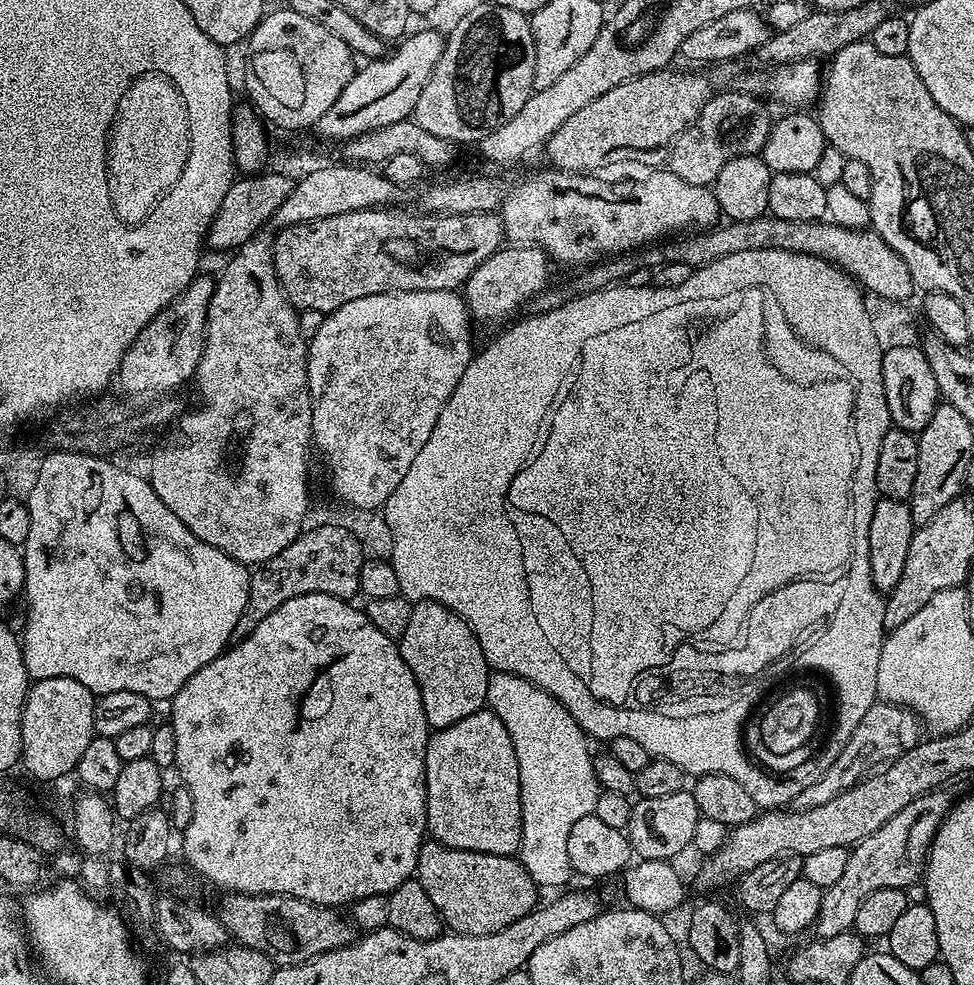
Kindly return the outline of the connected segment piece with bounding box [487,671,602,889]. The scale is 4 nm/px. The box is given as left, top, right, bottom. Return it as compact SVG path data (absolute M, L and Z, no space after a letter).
M493 671L489 675L487 707L500 719L502 726L506 726L506 734L510 734L510 742L514 742L514 754L518 758L522 802L522 838L518 859L530 874L532 881L541 889L560 887L563 889L565 887L563 884L574 876L570 866L570 854L566 850L570 830L574 822L578 822L578 818L592 815L594 802L598 802L598 794L602 791L594 774L592 765L594 752L593 749L588 749L589 737L558 698L534 686L534 682L522 678L516 672Z

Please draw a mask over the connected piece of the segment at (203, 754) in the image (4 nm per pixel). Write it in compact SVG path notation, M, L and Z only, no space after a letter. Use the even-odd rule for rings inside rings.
M302 594L282 602L278 610L266 614L249 636L233 643L214 662L202 666L182 690L172 697L175 771L180 771L183 787L190 790L192 817L182 829L184 856L193 873L205 876L225 893L241 892L247 896L293 896L311 904L351 906L357 900L393 892L402 882L413 879L420 847L428 832L428 795L426 794L426 746L430 729L418 682L406 666L400 645L391 640L374 622L367 611L355 608L355 603L326 594Z

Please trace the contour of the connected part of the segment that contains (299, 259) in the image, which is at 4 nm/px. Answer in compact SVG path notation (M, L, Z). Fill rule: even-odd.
M391 207L367 208L350 214L334 214L334 218L318 218L310 222L279 229L272 241L272 261L276 277L293 308L327 314L346 302L367 295L387 292L459 289L470 274L486 258L499 252L505 243L504 226L499 215L491 212L461 216L433 216L412 212L392 212Z

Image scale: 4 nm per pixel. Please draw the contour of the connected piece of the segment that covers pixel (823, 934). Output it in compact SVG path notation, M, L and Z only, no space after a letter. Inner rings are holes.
M937 790L914 798L910 806L902 806L902 810L898 810L898 814L890 818L890 822L878 826L874 834L857 842L849 851L842 878L838 878L834 886L823 889L822 906L814 925L815 935L819 939L834 938L834 934L849 931L854 922L854 914L858 914L858 906L862 906L862 898L874 894L874 890L908 890L915 880L917 883L923 877L932 840L954 803L953 797L948 797L946 793L947 791Z

